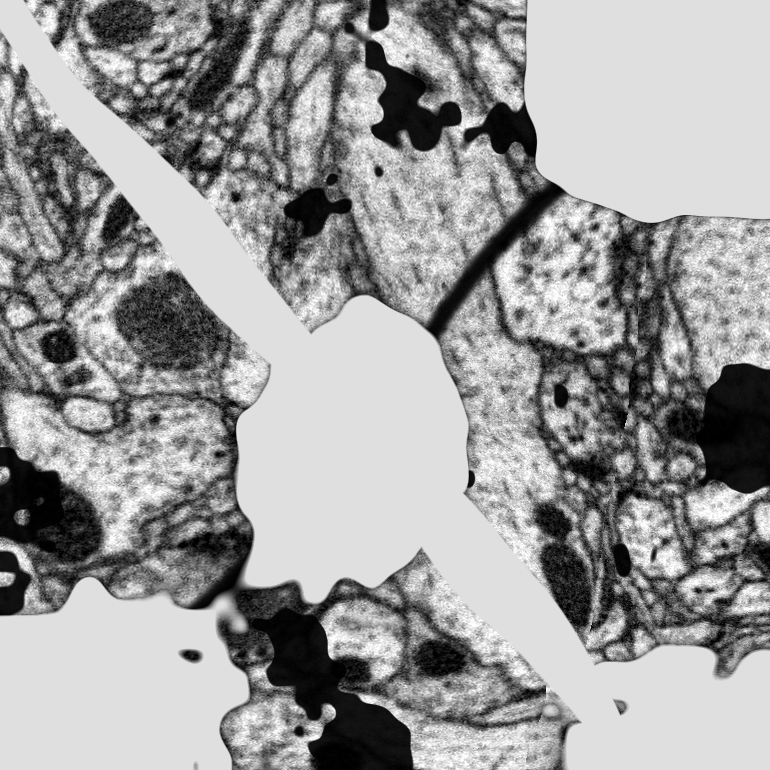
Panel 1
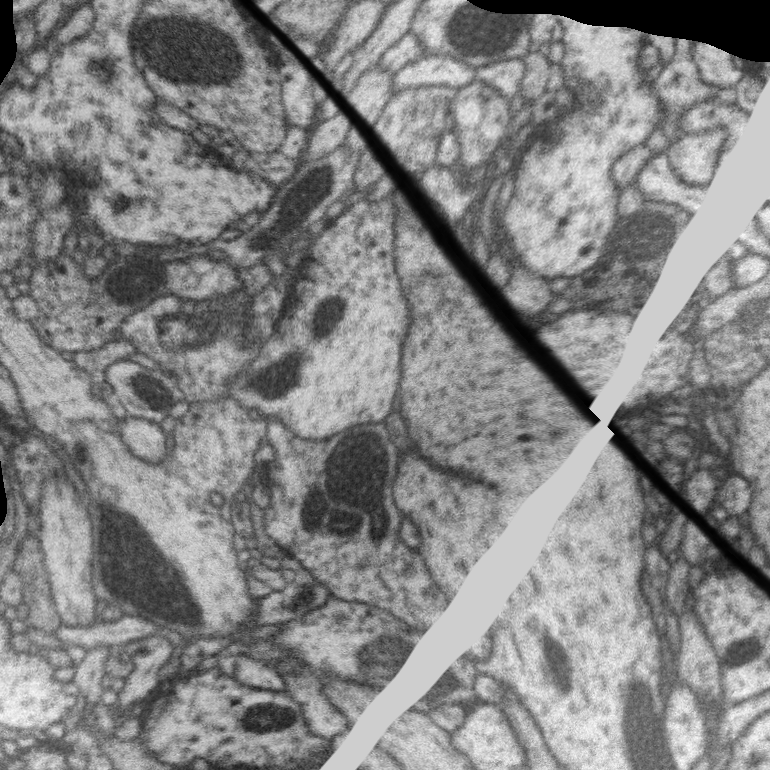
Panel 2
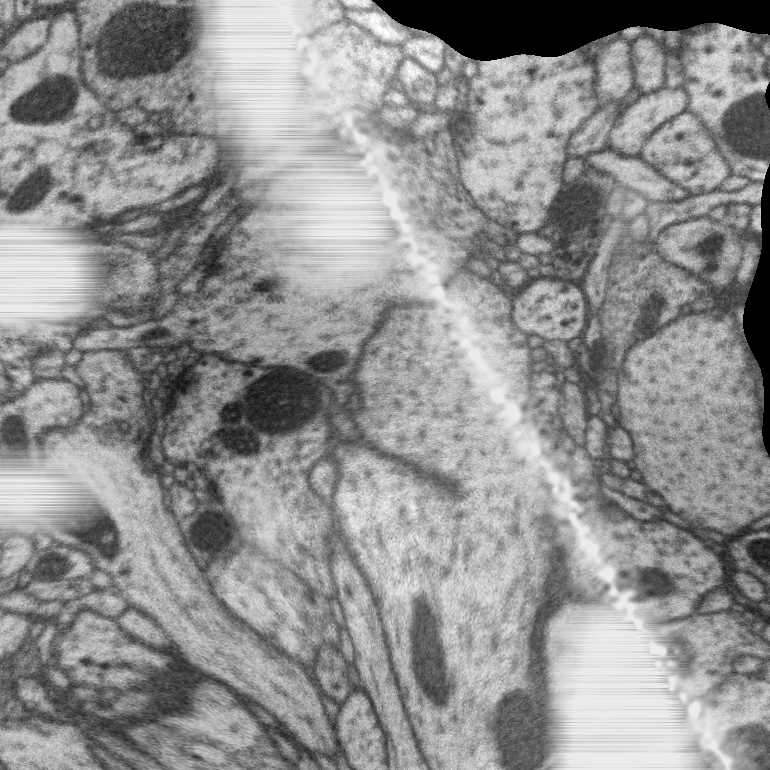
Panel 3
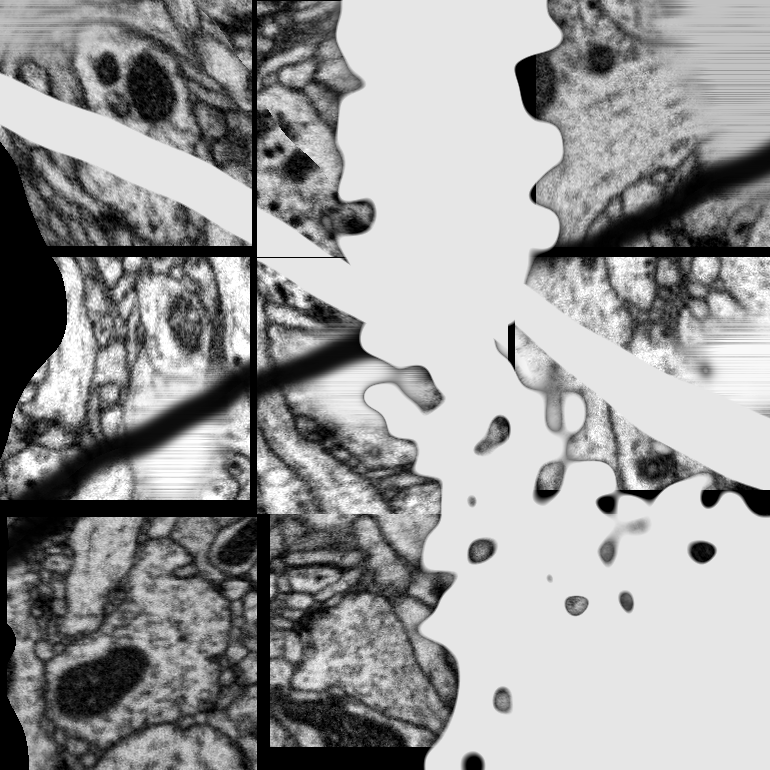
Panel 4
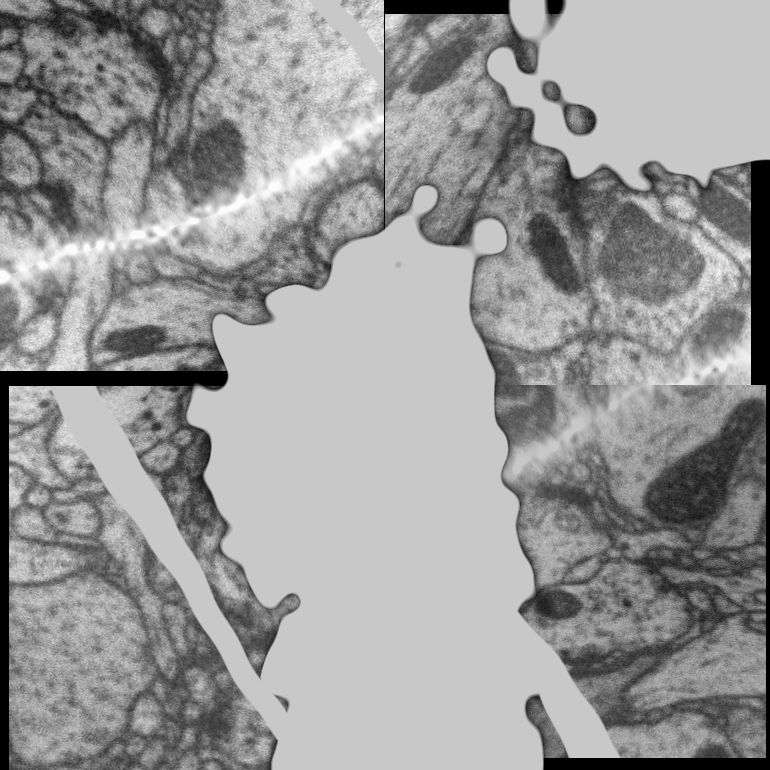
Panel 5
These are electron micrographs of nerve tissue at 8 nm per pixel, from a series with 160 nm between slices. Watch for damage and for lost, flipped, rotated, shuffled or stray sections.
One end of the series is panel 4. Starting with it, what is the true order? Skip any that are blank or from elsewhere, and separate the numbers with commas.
4, 3, 2, 5, 1

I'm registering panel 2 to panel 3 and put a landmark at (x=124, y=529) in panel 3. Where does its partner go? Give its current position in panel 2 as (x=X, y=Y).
(x=213, y=607)

